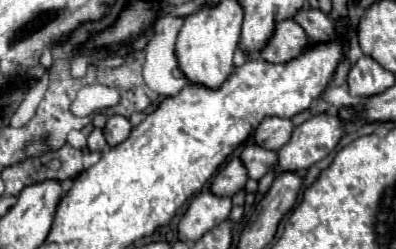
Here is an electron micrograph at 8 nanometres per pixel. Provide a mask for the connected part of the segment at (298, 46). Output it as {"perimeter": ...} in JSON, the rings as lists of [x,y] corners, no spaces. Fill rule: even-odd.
{"perimeter":[[[285,19],[275,25],[271,39],[259,51],[259,55],[261,59],[271,63],[285,63],[289,59],[295,59],[307,45],[309,39],[305,31],[293,19]]]}

